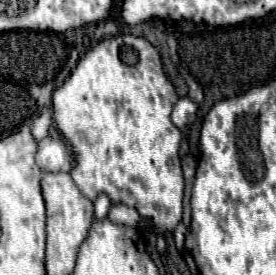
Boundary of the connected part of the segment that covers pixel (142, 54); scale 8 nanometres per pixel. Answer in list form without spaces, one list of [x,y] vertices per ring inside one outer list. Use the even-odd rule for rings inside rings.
[[[118,35],[118,37],[110,37],[110,39],[104,39],[100,41],[96,47],[92,47],[76,65],[74,73],[54,91],[54,121],[56,121],[56,127],[58,131],[64,135],[64,139],[70,143],[72,147],[72,153],[74,153],[74,161],[76,165],[72,167],[70,175],[72,179],[76,181],[76,185],[80,187],[80,191],[90,199],[94,201],[98,195],[108,195],[112,205],[128,205],[128,207],[134,207],[142,217],[150,219],[152,221],[152,231],[156,235],[164,235],[166,231],[174,231],[174,227],[182,221],[182,195],[184,195],[184,179],[182,179],[182,165],[180,165],[180,141],[182,141],[182,133],[180,129],[170,121],[170,113],[172,113],[172,107],[174,103],[178,101],[178,95],[174,93],[174,87],[172,83],[168,81],[166,73],[164,73],[164,67],[162,67],[162,61],[160,61],[160,55],[158,51],[144,39],[144,37],[134,37],[134,35]]]

